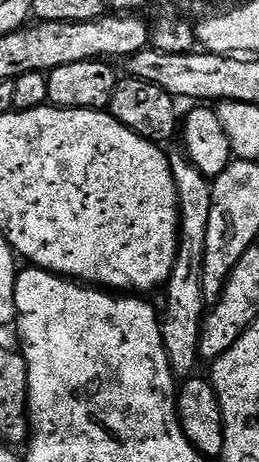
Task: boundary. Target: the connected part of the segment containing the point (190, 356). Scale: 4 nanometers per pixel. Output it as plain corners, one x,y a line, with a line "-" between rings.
182,152
170,154
171,174
175,180
175,190
179,196
179,249
175,252
175,266
171,278
167,280
167,306
161,309
161,324
163,327
163,346
171,364
171,372
176,378
186,379
196,372
195,364
200,364
199,336
203,330
205,316
205,302
203,299
203,260
207,246
207,232
209,231
209,207
211,206
211,181
203,176
196,165
191,164

